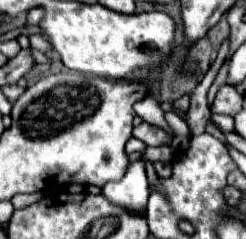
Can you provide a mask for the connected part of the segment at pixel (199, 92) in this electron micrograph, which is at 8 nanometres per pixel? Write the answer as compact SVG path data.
M228 37L221 45L217 58L211 64L211 68L205 74L205 78L201 80L201 84L191 94L191 104L189 104L189 110L185 114L185 120L187 120L187 126L189 126L193 136L195 134L203 134L205 126L207 126L207 122L211 118L211 110L209 110L209 104L207 104L207 90L212 85L229 52L229 44L230 40Z

